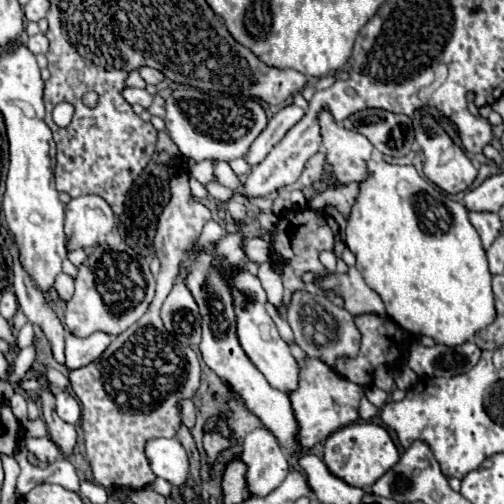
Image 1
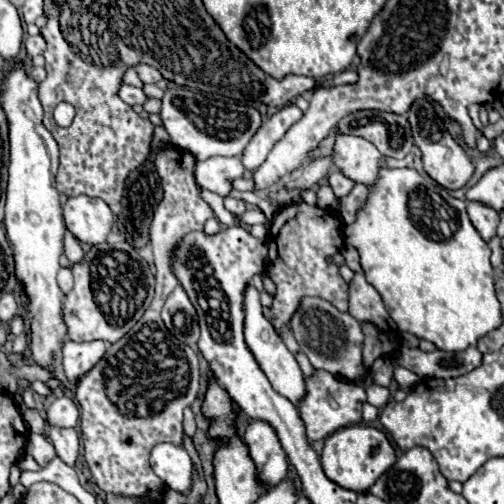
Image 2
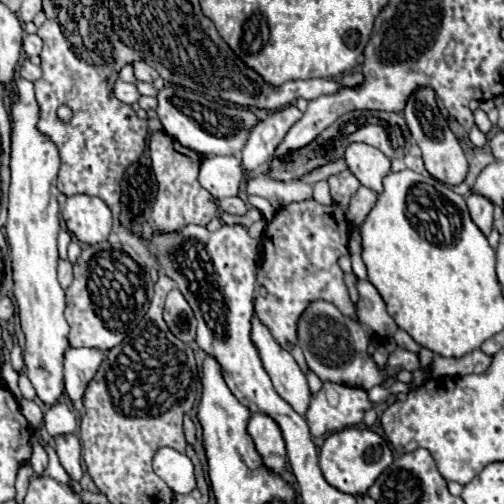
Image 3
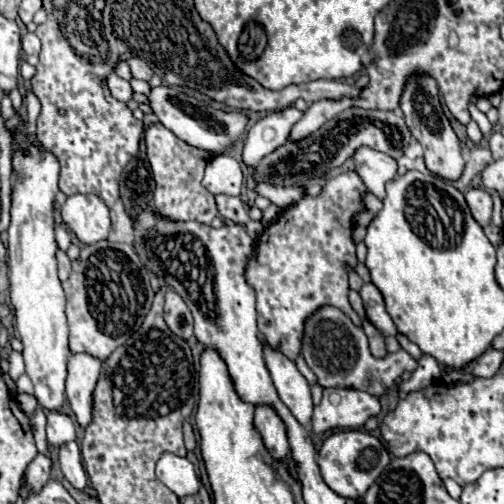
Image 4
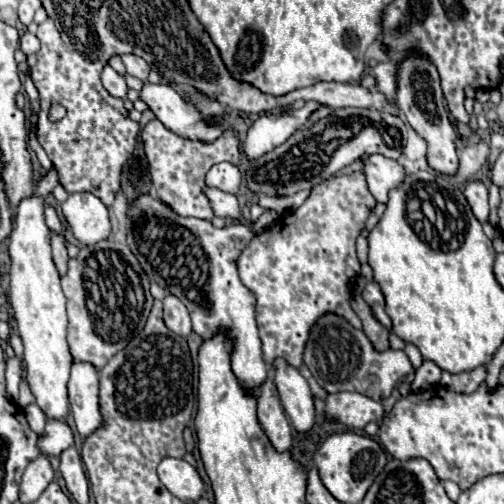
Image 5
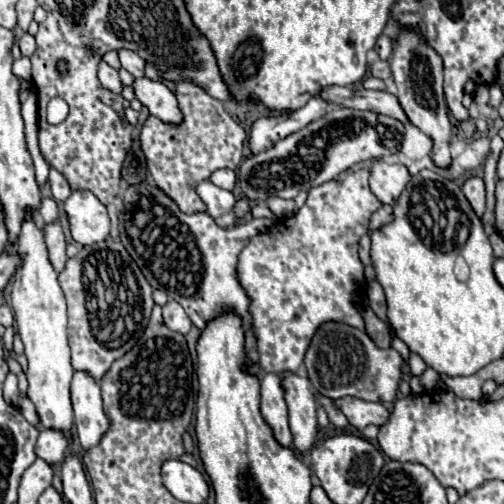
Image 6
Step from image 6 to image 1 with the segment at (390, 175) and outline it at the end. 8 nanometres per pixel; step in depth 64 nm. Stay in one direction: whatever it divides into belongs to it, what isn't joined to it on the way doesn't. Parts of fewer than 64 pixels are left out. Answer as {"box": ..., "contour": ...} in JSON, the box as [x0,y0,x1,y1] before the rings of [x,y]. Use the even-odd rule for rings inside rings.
{"box":[320,112,374,184],"contour":[[[328,112],[320,114],[320,126],[326,148],[326,162],[334,168],[336,178],[344,184],[366,180],[370,176],[366,166],[374,152],[370,140],[358,132],[342,128],[332,120],[332,116],[328,116]]]}

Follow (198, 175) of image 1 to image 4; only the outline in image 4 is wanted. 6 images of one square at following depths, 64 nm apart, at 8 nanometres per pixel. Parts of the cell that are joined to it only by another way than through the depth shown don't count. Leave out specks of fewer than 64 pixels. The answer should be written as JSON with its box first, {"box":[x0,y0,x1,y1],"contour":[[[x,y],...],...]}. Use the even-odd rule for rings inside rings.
{"box":[204,156,242,196],"contour":[[[216,156],[216,160],[208,162],[206,174],[204,174],[204,188],[212,194],[228,194],[228,196],[240,196],[242,188],[242,170],[236,158],[232,156]]]}

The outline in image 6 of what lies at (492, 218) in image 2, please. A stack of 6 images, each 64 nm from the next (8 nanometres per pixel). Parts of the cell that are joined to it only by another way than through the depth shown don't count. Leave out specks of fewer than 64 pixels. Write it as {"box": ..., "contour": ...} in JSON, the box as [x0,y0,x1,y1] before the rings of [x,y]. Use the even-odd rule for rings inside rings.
{"box":[462,176,486,216],"contour":[[[470,176],[464,184],[462,184],[462,192],[464,192],[464,196],[468,198],[468,202],[472,204],[472,208],[474,208],[474,212],[478,214],[478,216],[482,216],[484,214],[484,208],[486,208],[486,204],[484,204],[484,182],[482,182],[482,178],[478,178],[478,176]]]}

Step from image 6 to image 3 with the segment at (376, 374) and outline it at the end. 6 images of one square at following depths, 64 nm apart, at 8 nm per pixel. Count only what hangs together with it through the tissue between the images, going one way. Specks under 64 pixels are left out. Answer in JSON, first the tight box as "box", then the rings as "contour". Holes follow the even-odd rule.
{"box":[298,300,420,390],"contour":[[[318,300],[312,302],[306,312],[300,316],[298,322],[298,346],[304,352],[304,358],[308,362],[308,368],[322,380],[322,382],[336,382],[344,386],[354,386],[354,388],[364,388],[370,390],[374,386],[380,386],[386,382],[388,376],[396,376],[400,370],[414,372],[420,362],[418,356],[398,348],[394,354],[388,358],[388,368],[378,366],[372,356],[368,354],[368,342],[366,342],[366,330],[362,324],[350,320],[344,316],[334,304]]]}

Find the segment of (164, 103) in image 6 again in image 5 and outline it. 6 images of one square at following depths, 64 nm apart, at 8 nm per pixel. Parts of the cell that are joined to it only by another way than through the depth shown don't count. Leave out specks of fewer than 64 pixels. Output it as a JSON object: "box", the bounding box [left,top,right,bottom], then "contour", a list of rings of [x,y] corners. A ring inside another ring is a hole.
{"box":[140,82,220,140],"contour":[[[146,82],[140,90],[140,100],[156,114],[156,118],[170,128],[172,132],[190,138],[190,140],[216,140],[220,128],[208,126],[202,116],[188,104],[178,92],[168,84],[150,84]]]}

